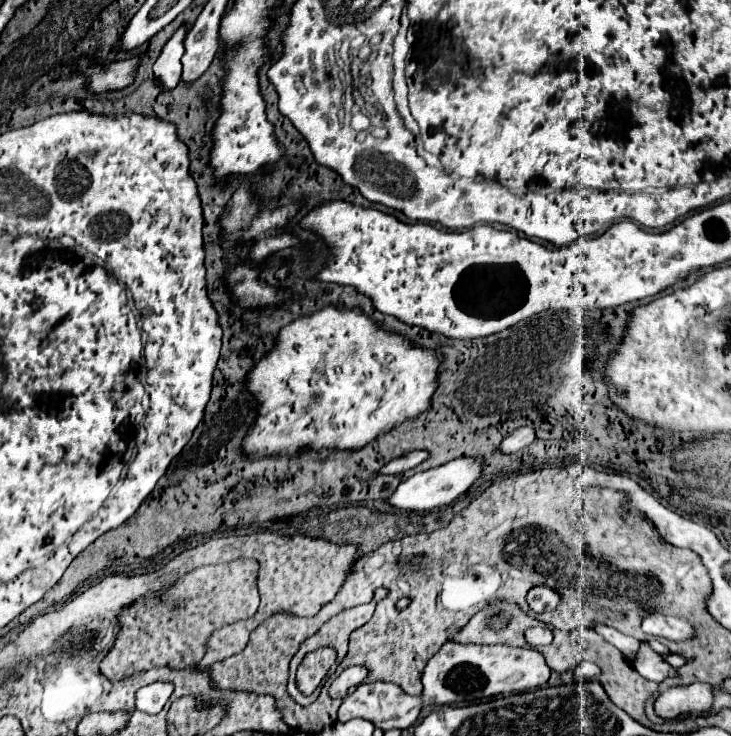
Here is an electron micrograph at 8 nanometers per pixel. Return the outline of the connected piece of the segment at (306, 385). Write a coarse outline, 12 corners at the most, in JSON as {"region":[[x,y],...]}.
{"region":[[362,310],[282,328],[242,450],[354,450],[428,410],[436,352]]}

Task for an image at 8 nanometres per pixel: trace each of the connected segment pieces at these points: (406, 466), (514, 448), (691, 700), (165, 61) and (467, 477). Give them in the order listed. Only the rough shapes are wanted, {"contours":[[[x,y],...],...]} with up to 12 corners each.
{"contours":[[[426,450],[408,452],[378,470],[402,474],[428,458]],[[518,428],[498,450],[514,454],[536,440],[534,428]],[[696,682],[658,694],[654,710],[664,720],[708,712],[712,688]],[[182,24],[164,44],[154,74],[164,88],[176,88],[180,58],[190,28]],[[456,458],[402,480],[386,502],[400,512],[448,506],[480,476]]]}

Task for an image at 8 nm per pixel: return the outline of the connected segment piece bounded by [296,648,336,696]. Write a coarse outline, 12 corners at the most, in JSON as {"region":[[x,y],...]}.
{"region":[[334,648],[310,652],[296,672],[300,692],[316,690],[334,660]]}

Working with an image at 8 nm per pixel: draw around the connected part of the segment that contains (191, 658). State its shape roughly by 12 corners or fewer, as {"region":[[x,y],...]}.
{"region":[[254,560],[202,566],[118,614],[100,672],[204,656],[257,612]]}

